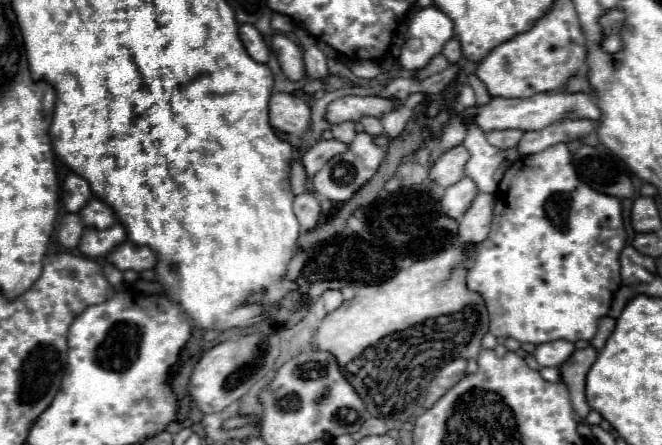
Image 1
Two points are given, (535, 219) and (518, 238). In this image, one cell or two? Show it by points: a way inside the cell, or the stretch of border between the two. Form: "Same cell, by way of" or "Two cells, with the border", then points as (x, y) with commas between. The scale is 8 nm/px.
Same cell, by way of (529, 230)

